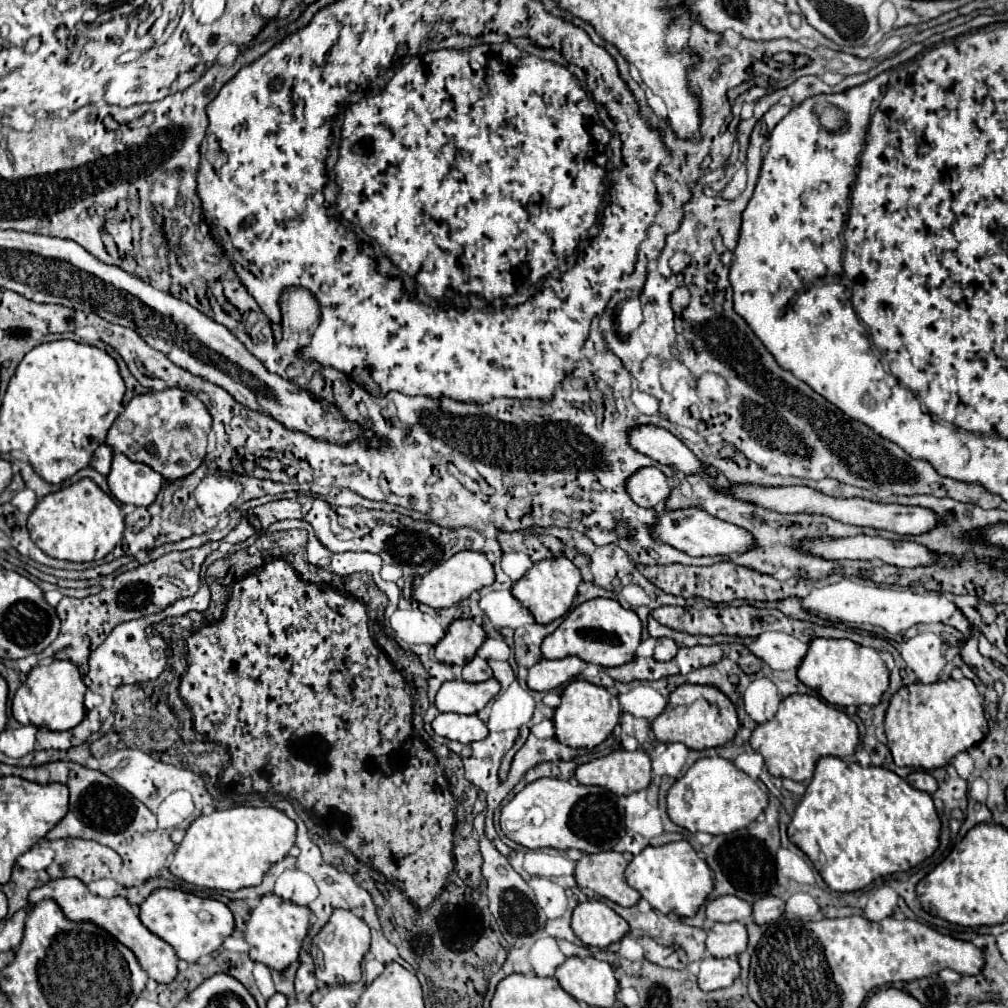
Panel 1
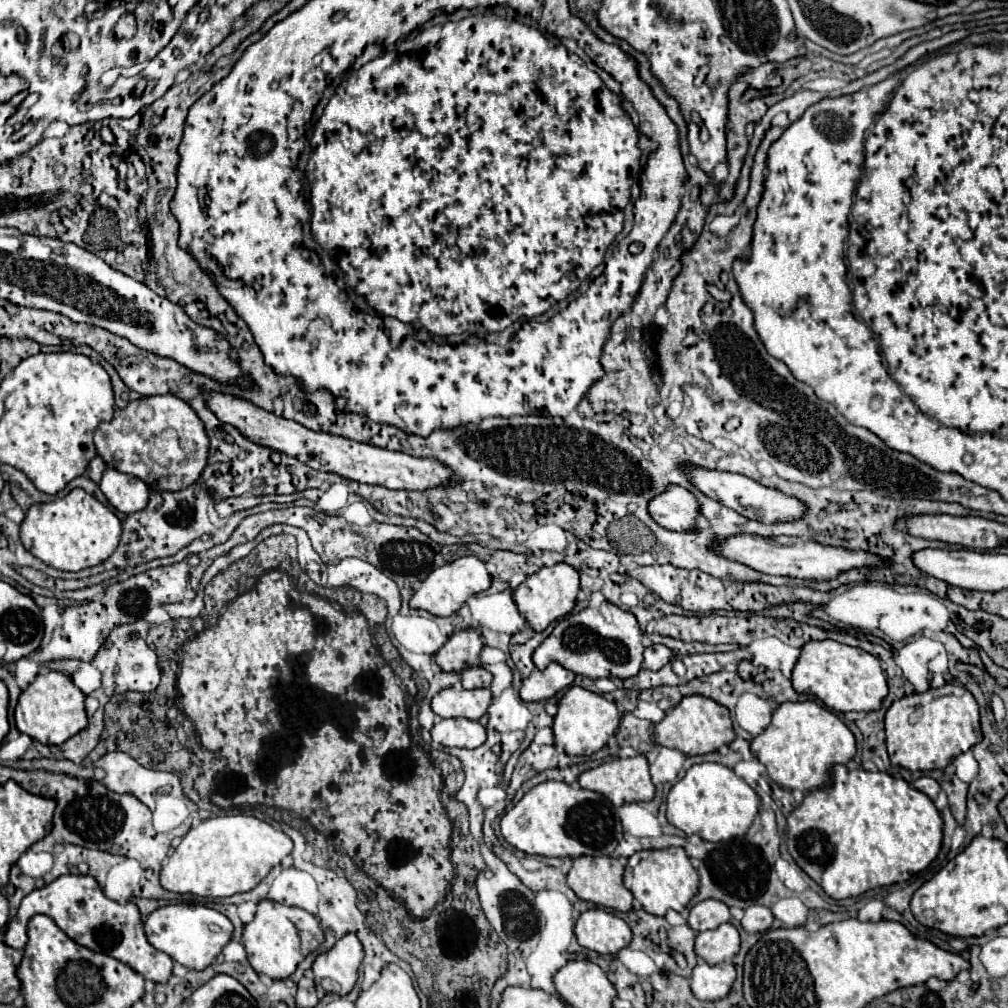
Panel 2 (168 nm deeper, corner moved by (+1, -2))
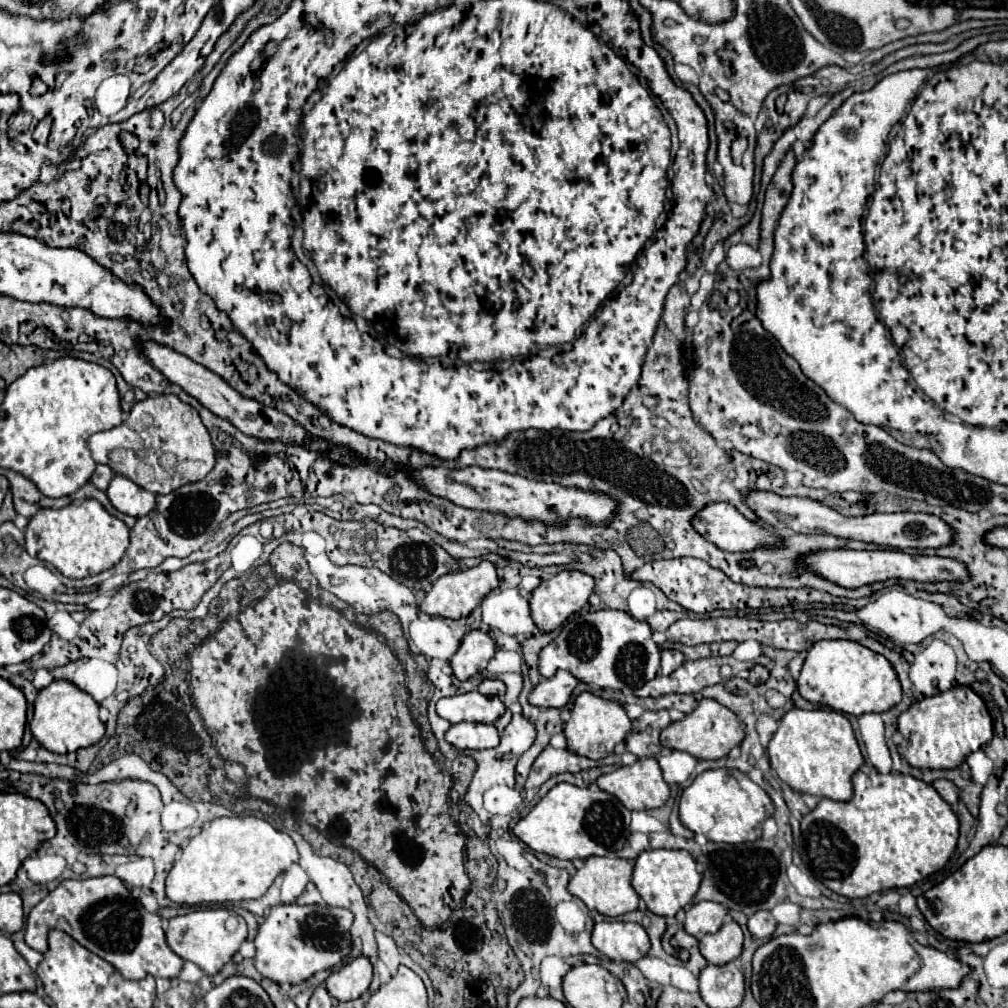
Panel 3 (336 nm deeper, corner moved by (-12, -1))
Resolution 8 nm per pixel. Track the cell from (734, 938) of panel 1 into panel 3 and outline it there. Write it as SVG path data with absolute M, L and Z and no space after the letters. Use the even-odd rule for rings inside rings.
M727 920L715 934L707 934L699 940L699 950L709 964L723 966L743 952L743 930L735 920Z

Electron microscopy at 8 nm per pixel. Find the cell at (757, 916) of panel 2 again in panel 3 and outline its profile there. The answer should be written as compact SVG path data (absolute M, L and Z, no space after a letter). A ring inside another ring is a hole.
M759 910L749 918L747 926L753 938L771 938L777 928L777 922L769 910Z

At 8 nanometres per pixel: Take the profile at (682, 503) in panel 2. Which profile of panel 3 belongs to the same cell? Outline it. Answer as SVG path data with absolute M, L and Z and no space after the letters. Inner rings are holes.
M711 502L705 504L691 520L693 528L709 542L713 542L715 546L719 546L721 550L729 550L729 552L745 552L745 550L753 550L757 546L769 546L777 542L777 536L763 524L759 522L749 522L747 518L743 518L731 504L727 502Z

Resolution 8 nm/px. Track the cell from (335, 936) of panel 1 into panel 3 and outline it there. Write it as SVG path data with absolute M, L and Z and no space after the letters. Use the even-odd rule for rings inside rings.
M357 956L349 964L345 964L341 970L333 972L327 980L325 986L329 994L335 1000L355 1000L363 992L367 992L373 976L373 966L365 956Z

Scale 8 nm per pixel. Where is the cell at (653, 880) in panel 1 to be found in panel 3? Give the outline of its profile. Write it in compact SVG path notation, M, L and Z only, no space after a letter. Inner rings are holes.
M647 850L635 862L633 888L645 900L647 908L659 916L675 916L681 908L689 906L699 890L699 884L701 874L687 850Z

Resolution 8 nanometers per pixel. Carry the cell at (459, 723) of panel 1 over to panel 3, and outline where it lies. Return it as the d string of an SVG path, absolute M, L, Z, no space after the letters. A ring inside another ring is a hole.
M461 722L453 724L445 740L453 744L459 750L483 750L483 748L495 748L499 744L499 732L493 724L481 724L481 722Z

